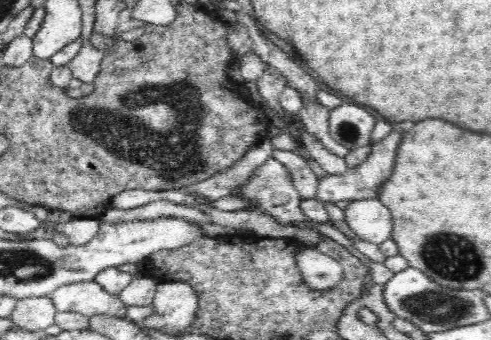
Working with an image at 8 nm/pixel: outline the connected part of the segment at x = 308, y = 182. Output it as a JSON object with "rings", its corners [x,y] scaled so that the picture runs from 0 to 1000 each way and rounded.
{"rings":[[[554,441],[554,459],[587,497],[597,544],[615,582],[629,585],[646,576],[650,524],[613,453],[587,441]]]}

